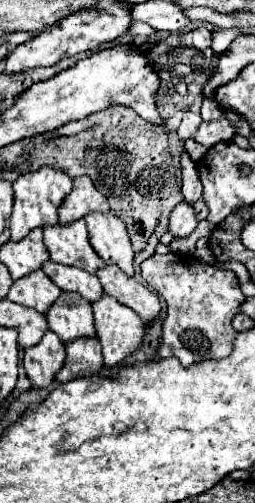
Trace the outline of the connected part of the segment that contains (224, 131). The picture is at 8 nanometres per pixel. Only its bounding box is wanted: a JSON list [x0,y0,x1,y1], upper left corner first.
[196,117,238,149]

